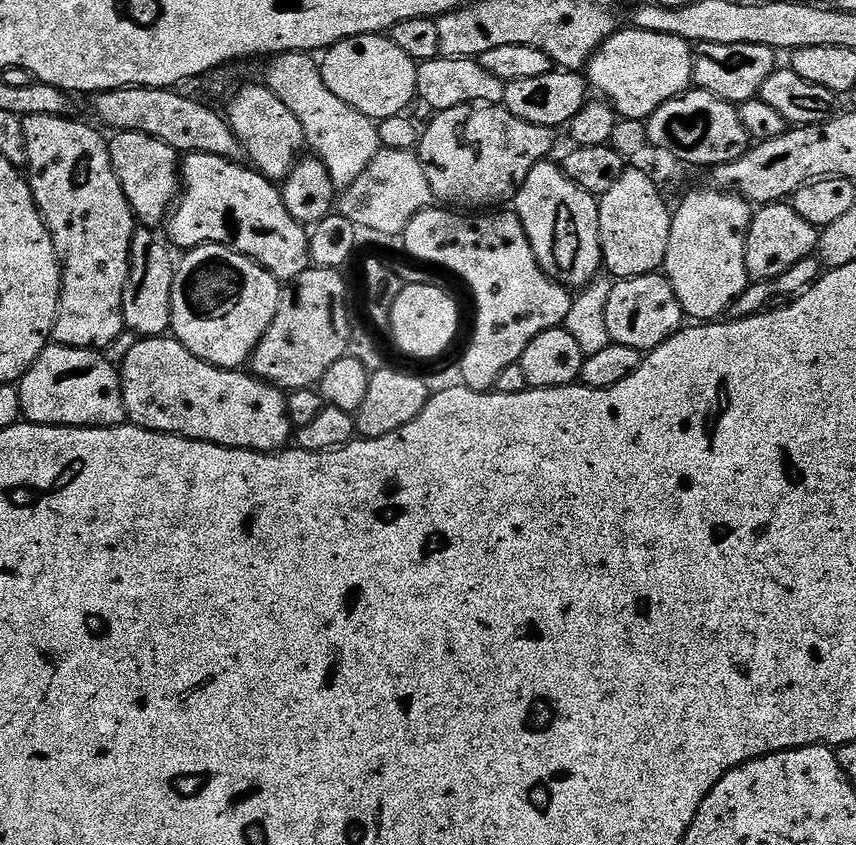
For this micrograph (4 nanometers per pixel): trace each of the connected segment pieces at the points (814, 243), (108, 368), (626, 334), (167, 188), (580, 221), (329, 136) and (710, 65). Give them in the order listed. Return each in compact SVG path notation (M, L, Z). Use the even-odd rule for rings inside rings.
M777 202L775 204L765 204L753 215L752 224L748 228L746 270L749 277L756 282L778 278L782 274L786 274L786 270L790 270L790 266L802 262L802 258L813 255L817 251L819 242L820 232L818 229L810 222L806 222L806 218L802 218L802 214L798 214L791 203Z
M53 343L45 348L34 366L18 384L20 411L29 424L55 424L66 428L115 428L125 423L124 386L117 365L110 363L103 351L90 348L67 348Z
M653 274L617 279L606 302L606 326L613 344L637 348L641 354L665 344L682 327L680 303L667 276Z
M116 132L113 137L108 153L118 182L130 202L132 213L141 225L163 225L182 188L181 157L173 148L166 146L166 142L141 132Z
M546 159L530 170L526 182L516 191L514 211L526 230L526 238L530 238L540 269L565 288L579 290L602 268L600 206L597 197L575 184L559 163L552 163Z
M282 52L271 57L272 65L268 68L266 83L269 90L275 94L302 122L305 145L311 155L323 162L326 170L330 170L330 178L337 189L348 188L370 166L370 162L380 153L382 141L377 121L371 120L366 114L354 110L326 82L320 73L320 64L307 52Z
M698 44L692 57L692 82L695 87L704 88L739 106L759 97L762 82L766 82L778 67L776 56L777 49L757 44Z

